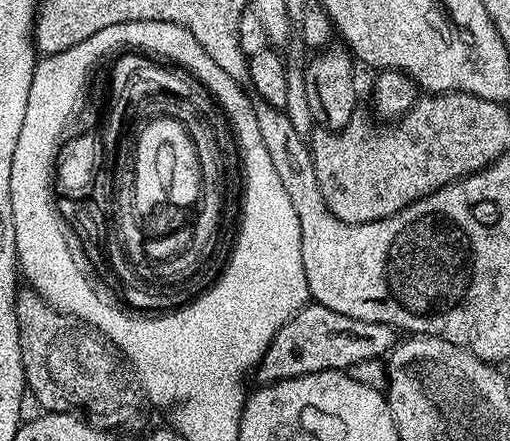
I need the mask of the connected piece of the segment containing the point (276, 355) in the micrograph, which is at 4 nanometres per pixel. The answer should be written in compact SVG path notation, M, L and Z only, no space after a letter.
M309 303L298 310L295 317L291 317L274 335L254 370L254 377L257 377L257 382L271 383L318 371L346 371L354 363L362 363L362 359L383 358L397 344L398 333L391 325L350 319L350 315L338 315L338 311L330 311L330 307Z

